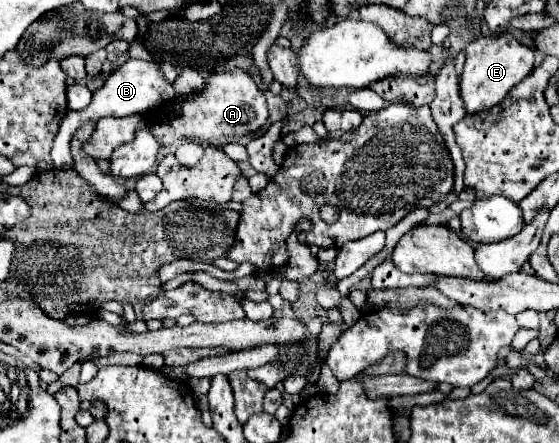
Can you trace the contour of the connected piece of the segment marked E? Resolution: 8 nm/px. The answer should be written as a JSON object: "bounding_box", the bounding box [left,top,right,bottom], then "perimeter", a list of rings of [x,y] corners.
{"bounding_box":[459,33,535,113],"perimeter":[[[509,33],[481,37],[465,53],[467,61],[463,75],[459,77],[459,93],[467,113],[479,113],[483,109],[491,109],[497,103],[501,103],[507,97],[507,93],[531,73],[535,61],[533,49],[519,43]]]}

